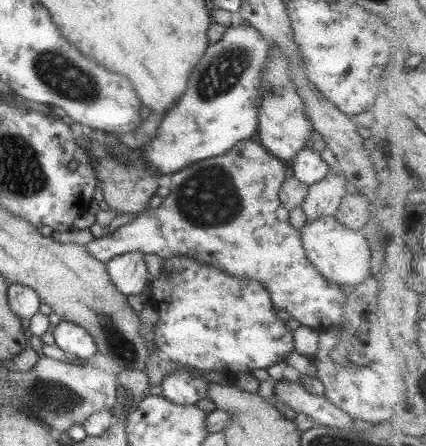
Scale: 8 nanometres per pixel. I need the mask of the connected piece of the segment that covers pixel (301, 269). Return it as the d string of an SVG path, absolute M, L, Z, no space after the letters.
M243 140L233 145L227 153L189 163L171 173L170 191L159 207L146 207L129 223L117 227L111 234L104 233L84 245L87 254L106 263L111 257L126 252L157 254L162 260L174 256L190 256L213 268L222 270L233 278L254 280L269 293L275 310L281 309L286 318L313 330L328 330L341 322L344 294L342 287L321 276L306 260L299 230L289 225L288 210L282 207L278 192L284 181L285 167L261 145Z

